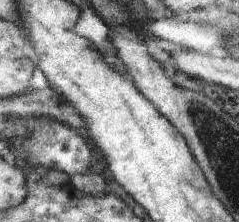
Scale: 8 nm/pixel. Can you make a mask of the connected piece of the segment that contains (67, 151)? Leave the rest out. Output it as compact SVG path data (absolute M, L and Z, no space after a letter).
M40 115L36 118L39 118L37 120L37 129L31 130L31 136L25 139L23 146L21 146L24 156L38 167L67 172L70 176L89 171L88 167L91 164L91 160L93 160L93 154L91 154L92 148L89 148L85 137L83 138L83 136L77 134L73 127L69 127L67 124L61 123L52 117L49 118L47 115Z

